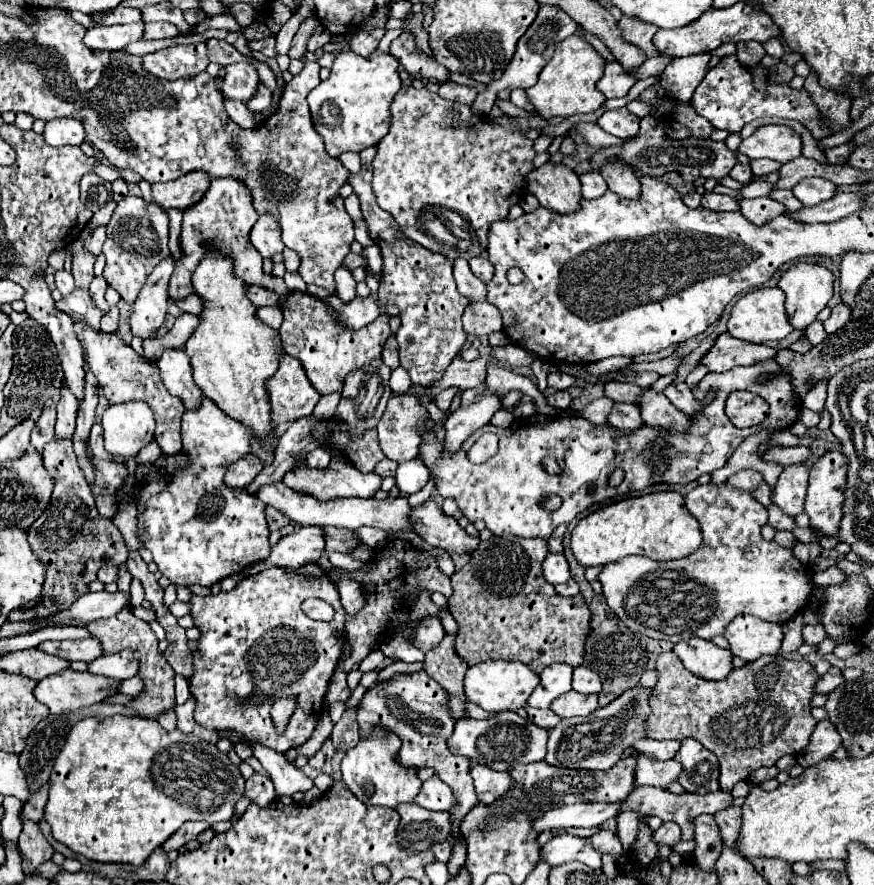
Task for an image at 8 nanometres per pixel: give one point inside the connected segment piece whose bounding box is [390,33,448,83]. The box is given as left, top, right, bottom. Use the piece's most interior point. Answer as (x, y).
(416, 62)

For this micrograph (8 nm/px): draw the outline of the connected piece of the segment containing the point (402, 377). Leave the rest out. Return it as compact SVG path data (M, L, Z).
M396 367L392 371L392 377L390 377L390 389L394 395L406 395L412 387L412 381L410 381L410 375L406 369L402 367Z

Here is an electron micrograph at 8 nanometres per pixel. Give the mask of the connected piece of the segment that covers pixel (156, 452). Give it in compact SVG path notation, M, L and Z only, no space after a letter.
M150 441L150 443L140 451L140 455L136 455L136 459L138 459L140 465L154 465L158 457L162 457L162 449L158 447L156 441Z

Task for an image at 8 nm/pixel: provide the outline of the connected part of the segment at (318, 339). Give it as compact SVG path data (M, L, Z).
M290 291L280 309L284 315L284 321L280 325L284 349L288 355L298 357L306 371L306 377L320 395L340 391L340 387L344 385L344 375L348 375L348 371L354 371L356 367L362 367L362 363L368 363L368 359L382 355L384 343L390 337L390 317L386 313L382 313L380 319L362 329L340 327L336 311L332 311L330 305L310 293Z

